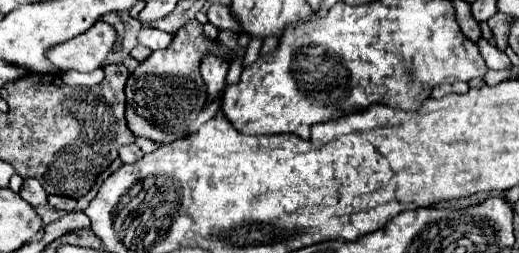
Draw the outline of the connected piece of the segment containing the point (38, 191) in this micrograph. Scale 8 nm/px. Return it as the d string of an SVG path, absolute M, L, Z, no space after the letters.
M27 179L19 191L19 195L31 205L47 205L47 193L37 179Z

